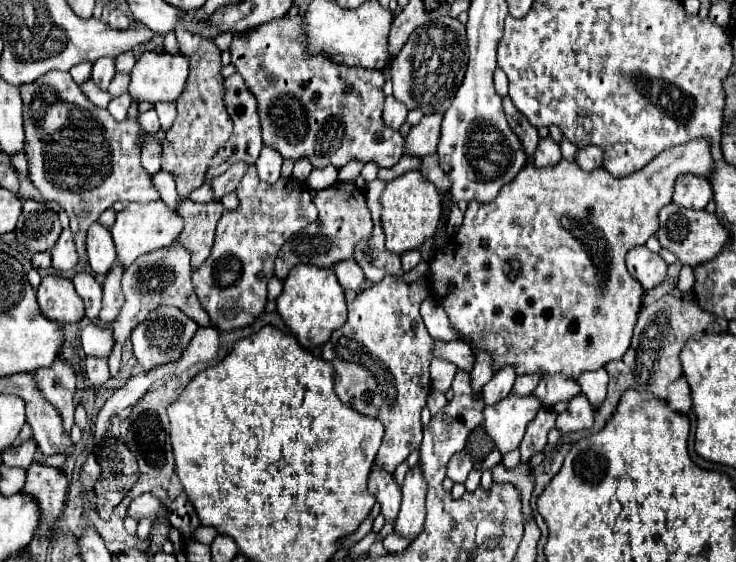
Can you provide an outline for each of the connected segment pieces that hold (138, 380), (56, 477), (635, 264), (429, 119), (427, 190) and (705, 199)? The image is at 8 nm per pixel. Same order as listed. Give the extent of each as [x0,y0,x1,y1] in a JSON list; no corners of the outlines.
[[95,362,177,446],[23,462,67,528],[627,246,667,290],[405,114,443,156],[381,170,441,254],[673,174,713,210]]

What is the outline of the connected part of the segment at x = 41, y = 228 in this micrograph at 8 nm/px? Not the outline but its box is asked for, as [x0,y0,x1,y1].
[15,198,61,252]

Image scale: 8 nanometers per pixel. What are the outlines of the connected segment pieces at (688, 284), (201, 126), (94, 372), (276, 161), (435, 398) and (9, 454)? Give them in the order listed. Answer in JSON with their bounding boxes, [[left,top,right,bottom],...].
[[677,266,695,294],[163,21,231,198],[85,356,109,386],[255,146,283,184],[427,390,447,416],[3,438,37,468]]

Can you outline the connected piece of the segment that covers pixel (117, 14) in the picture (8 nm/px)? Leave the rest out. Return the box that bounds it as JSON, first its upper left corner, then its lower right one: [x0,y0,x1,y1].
[109,10,131,28]

